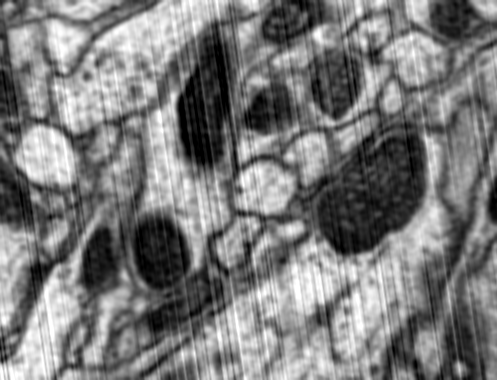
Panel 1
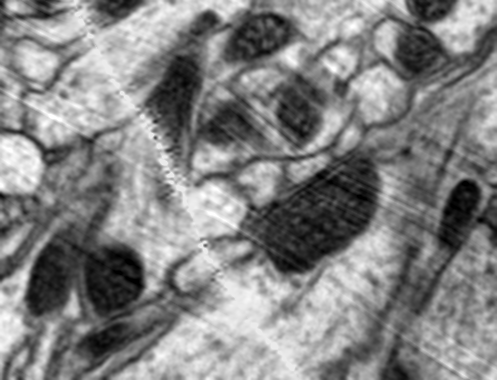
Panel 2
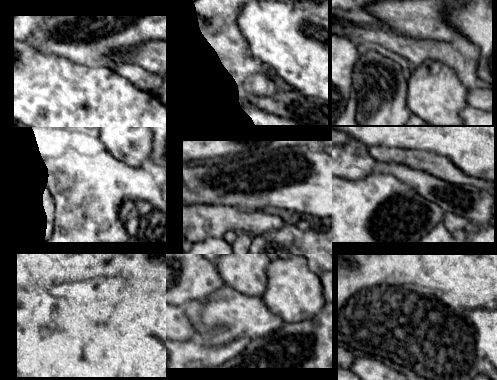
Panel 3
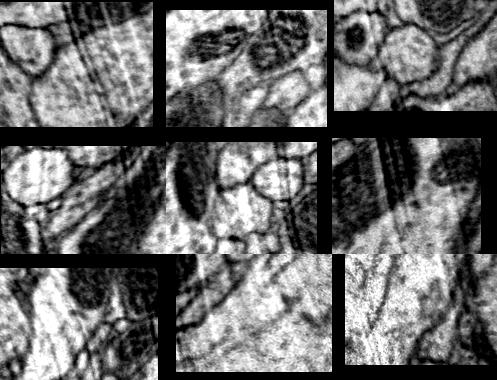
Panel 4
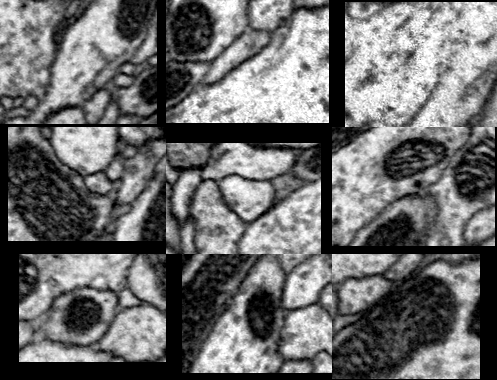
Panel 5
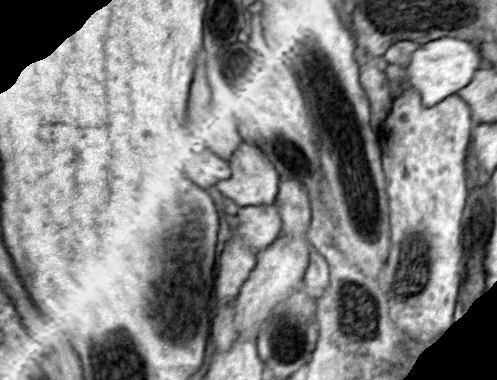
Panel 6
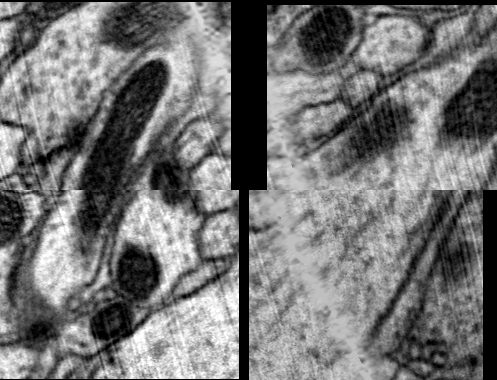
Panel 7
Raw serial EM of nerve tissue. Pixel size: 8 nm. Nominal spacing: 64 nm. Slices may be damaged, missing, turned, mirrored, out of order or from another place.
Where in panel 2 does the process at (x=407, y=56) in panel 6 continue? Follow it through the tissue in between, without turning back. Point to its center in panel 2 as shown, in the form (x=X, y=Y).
(x=14, y=211)

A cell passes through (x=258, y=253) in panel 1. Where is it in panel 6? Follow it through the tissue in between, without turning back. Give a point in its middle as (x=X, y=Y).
(x=205, y=168)

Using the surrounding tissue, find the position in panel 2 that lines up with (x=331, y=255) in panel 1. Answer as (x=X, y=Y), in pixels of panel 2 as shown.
(x=273, y=275)

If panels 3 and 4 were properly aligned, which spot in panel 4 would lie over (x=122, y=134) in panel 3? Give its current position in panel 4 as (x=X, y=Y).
(x=370, y=29)

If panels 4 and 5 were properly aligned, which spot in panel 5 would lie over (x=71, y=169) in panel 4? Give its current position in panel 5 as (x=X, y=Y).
(x=118, y=138)

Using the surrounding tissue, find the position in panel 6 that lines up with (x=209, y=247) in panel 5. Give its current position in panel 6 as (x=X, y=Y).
(x=488, y=84)

